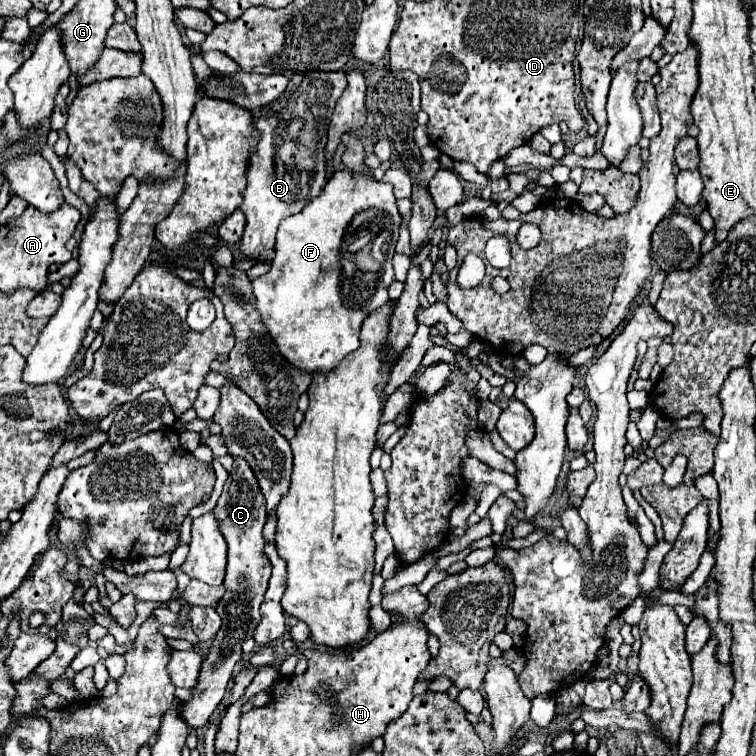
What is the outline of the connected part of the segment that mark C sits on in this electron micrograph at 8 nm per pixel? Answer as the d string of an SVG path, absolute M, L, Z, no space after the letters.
M244 458L234 460L234 468L230 476L232 476L230 490L222 492L214 510L220 532L224 534L224 540L228 544L228 566L226 566L226 578L224 578L226 592L216 606L216 612L222 618L222 628L212 640L210 652L202 662L200 678L196 686L192 688L194 694L188 700L178 702L184 722L196 730L204 728L210 722L214 710L224 698L226 684L232 678L236 664L240 662L242 644L254 636L254 628L260 622L260 604L264 600L268 578L270 578L270 560L264 554L264 536L262 536L262 528L266 524L264 496L260 492L260 486L256 482L252 468L248 466Z

